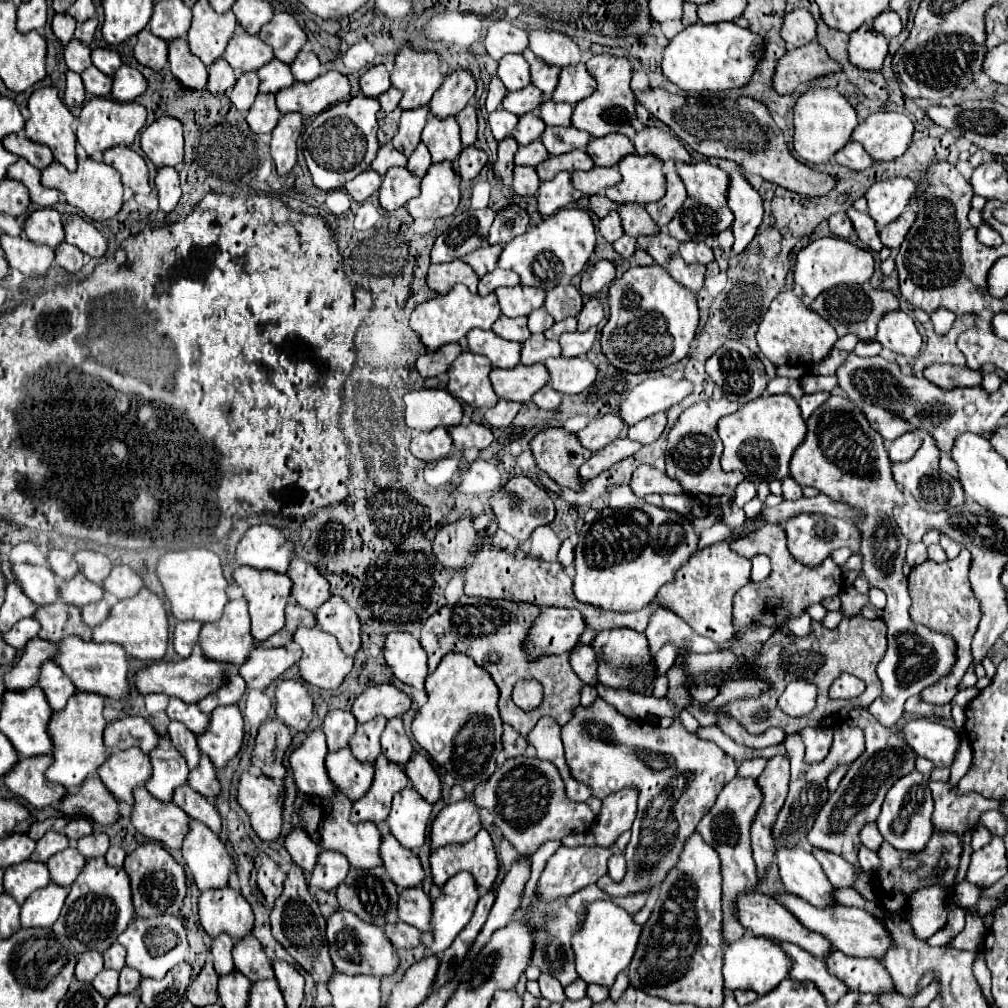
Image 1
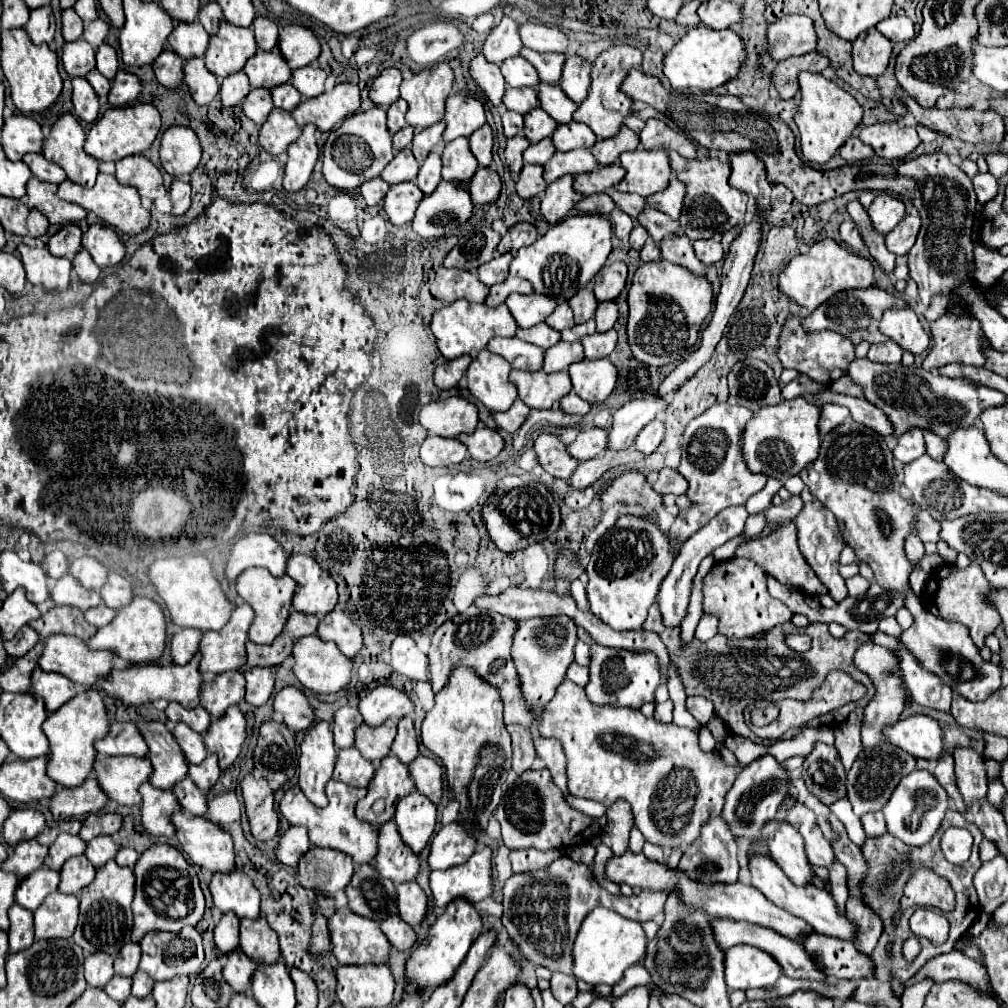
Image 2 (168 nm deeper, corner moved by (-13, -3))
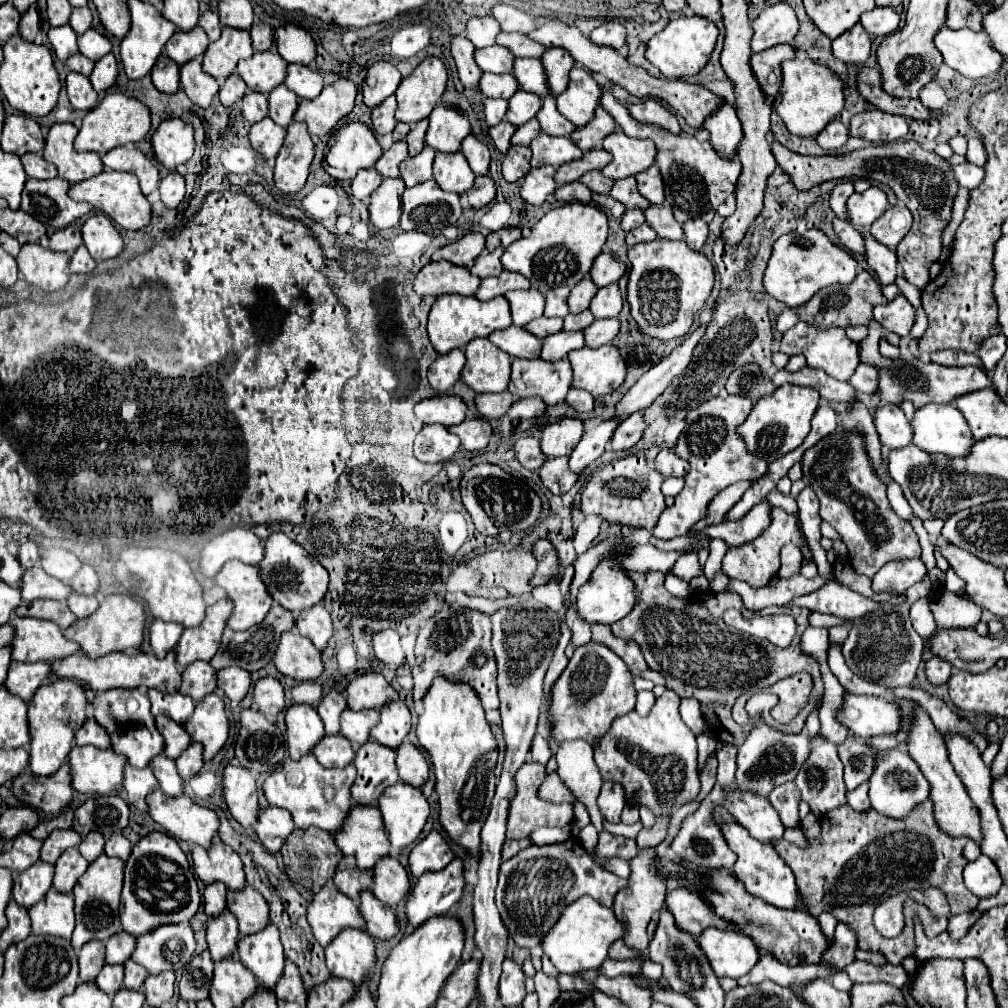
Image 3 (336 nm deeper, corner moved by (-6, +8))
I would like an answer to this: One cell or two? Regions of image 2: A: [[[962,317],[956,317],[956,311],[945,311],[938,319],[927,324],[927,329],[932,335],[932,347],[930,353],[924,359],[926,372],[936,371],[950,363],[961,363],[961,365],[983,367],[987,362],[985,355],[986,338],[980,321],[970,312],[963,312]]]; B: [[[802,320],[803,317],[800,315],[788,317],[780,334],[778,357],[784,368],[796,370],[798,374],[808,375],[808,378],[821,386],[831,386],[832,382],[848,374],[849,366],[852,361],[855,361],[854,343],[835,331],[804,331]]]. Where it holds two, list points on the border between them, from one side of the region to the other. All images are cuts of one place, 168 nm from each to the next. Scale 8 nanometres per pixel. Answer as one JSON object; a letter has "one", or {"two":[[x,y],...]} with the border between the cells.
{"A":"one","B":"one"}

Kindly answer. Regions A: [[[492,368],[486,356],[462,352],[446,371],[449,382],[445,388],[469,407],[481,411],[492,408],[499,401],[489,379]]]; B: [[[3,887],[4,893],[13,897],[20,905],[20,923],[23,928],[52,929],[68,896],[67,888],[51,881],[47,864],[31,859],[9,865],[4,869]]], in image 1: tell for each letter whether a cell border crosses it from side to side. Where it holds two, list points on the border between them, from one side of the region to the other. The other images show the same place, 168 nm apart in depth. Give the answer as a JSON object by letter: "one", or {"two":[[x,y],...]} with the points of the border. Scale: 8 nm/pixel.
{"A":"one","B":{"two":[[51,882],[49,881],[43,887],[38,887],[20,905]]}}

